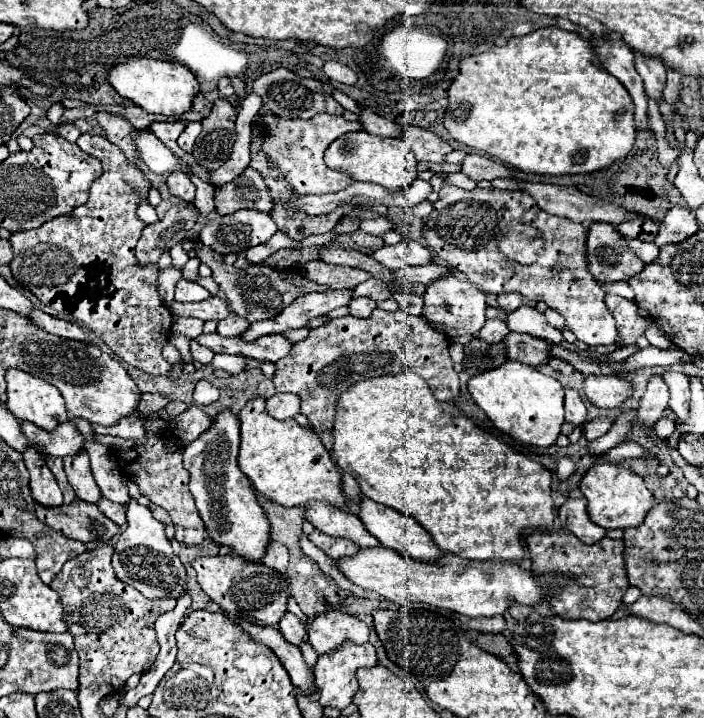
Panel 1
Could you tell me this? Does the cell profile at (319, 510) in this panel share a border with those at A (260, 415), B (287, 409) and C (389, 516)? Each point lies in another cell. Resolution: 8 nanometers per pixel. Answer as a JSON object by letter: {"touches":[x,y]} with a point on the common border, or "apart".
{"A":{"touches":[326,501]},"B":"apart","C":{"touches":[368,530]}}

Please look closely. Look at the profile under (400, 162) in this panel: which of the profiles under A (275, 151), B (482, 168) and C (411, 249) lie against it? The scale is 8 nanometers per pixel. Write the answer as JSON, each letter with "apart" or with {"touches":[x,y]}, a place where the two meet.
{"A":{"touches":[328,146]},"B":"apart","C":"apart"}

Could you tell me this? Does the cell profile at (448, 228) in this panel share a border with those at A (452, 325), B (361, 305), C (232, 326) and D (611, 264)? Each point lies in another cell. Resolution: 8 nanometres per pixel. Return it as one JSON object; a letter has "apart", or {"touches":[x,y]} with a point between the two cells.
{"A":{"touches":[471,282]},"B":"apart","C":"apart","D":{"touches":[587,258]}}

